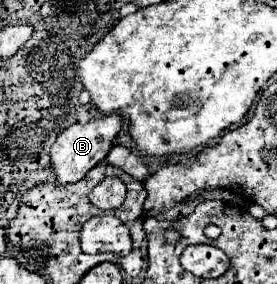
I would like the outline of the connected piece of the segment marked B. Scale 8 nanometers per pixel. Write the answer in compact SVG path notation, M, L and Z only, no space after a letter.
M117 114L111 116L103 116L97 120L89 120L87 124L73 124L67 130L63 130L55 144L51 146L51 168L57 176L57 184L73 184L79 182L91 168L95 168L99 162L105 160L109 148L113 146L113 138L117 136L117 132L121 130L121 118Z

